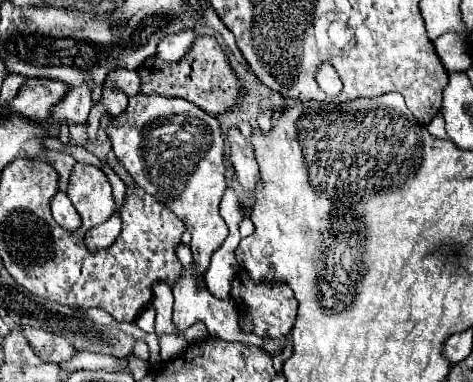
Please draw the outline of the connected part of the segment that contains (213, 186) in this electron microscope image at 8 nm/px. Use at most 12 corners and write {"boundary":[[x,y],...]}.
{"boundary":[[136,94],[106,132],[134,182],[190,230],[204,276],[218,214],[218,120]]}

